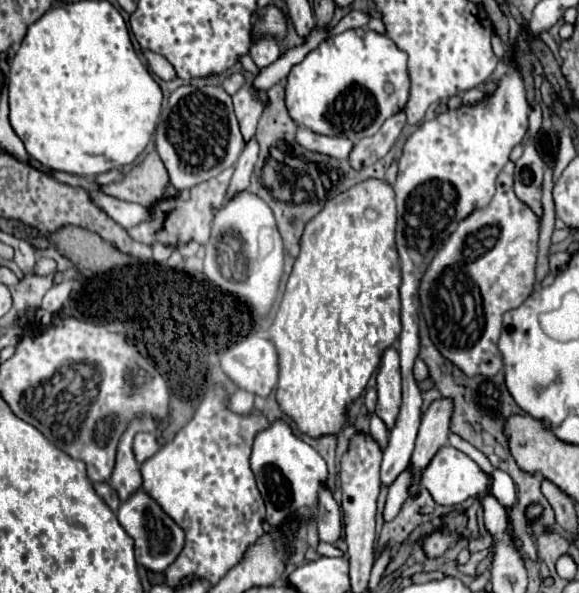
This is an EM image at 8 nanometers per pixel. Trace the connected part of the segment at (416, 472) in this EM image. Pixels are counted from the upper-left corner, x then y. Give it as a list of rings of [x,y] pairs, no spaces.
[[[439,399],[433,401],[431,407],[423,413],[421,427],[417,433],[417,443],[415,451],[411,455],[411,487],[409,487],[409,497],[417,497],[421,489],[421,475],[431,463],[431,459],[437,455],[441,447],[445,447],[447,435],[449,435],[449,419],[451,419],[453,405],[449,399]]]

